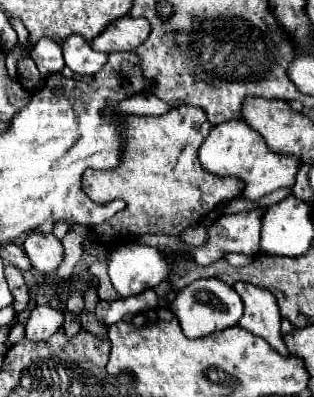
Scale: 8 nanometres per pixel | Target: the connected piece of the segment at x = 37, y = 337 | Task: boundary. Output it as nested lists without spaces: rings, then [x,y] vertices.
[[[48,305],[32,309],[26,321],[26,339],[28,341],[48,341],[64,325],[64,313]]]

